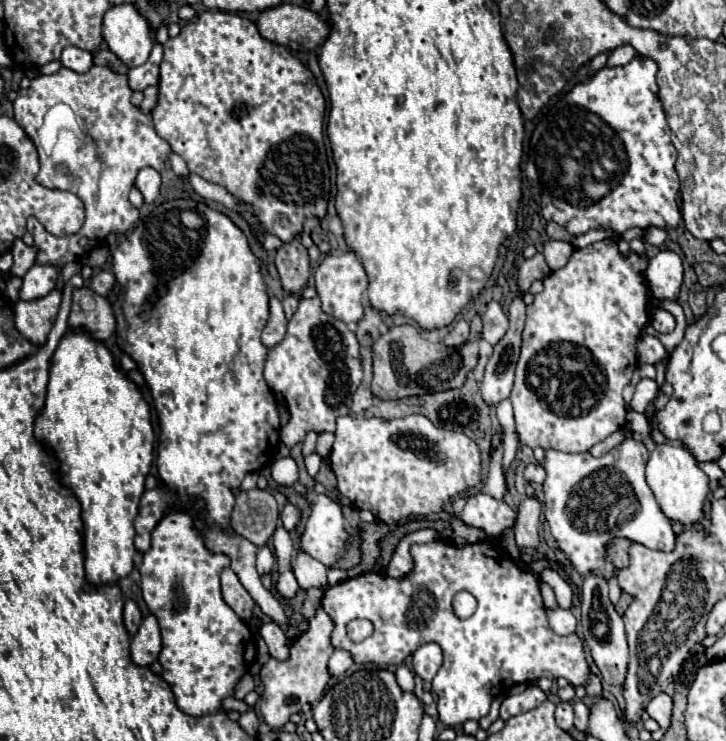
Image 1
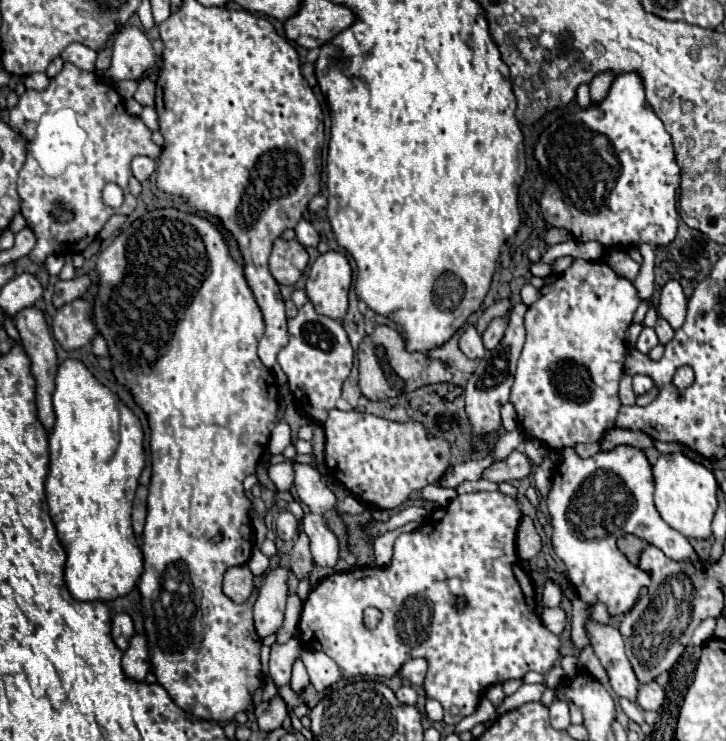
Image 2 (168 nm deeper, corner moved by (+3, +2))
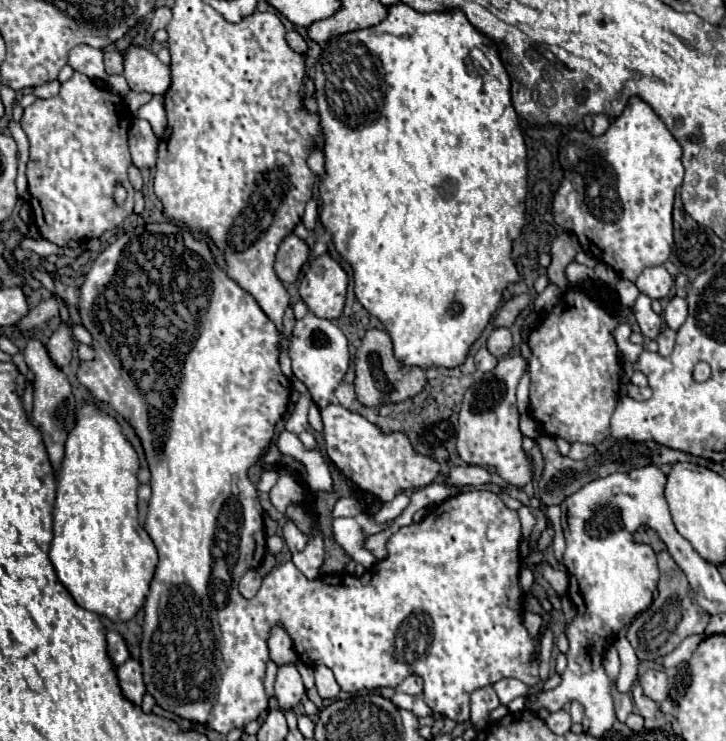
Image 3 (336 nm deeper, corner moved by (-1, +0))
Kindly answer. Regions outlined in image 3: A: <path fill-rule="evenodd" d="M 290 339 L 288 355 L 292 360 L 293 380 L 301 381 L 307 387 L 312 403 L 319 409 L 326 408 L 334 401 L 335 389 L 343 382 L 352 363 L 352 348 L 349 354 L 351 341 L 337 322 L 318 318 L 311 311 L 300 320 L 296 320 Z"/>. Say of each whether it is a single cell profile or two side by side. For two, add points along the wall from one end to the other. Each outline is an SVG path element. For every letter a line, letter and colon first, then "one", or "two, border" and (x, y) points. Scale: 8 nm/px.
A: one

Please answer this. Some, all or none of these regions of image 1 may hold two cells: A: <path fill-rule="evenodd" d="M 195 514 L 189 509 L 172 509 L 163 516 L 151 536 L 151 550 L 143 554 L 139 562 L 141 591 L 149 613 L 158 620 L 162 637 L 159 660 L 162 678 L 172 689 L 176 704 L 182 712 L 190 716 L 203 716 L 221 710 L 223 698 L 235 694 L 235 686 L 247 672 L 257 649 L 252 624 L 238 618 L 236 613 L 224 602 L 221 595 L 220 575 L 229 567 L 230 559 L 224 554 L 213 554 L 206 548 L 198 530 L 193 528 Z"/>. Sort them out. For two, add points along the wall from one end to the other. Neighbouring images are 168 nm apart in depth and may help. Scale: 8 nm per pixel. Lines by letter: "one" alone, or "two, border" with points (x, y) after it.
A: one

